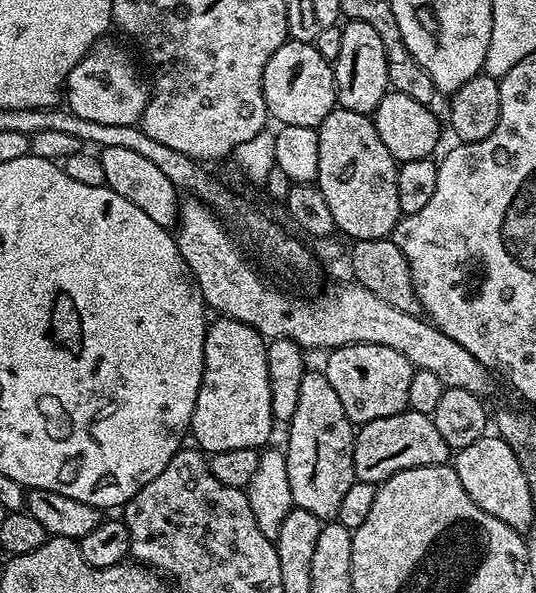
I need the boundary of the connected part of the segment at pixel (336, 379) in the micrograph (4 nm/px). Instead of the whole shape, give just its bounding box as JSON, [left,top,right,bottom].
[325,345,415,427]

